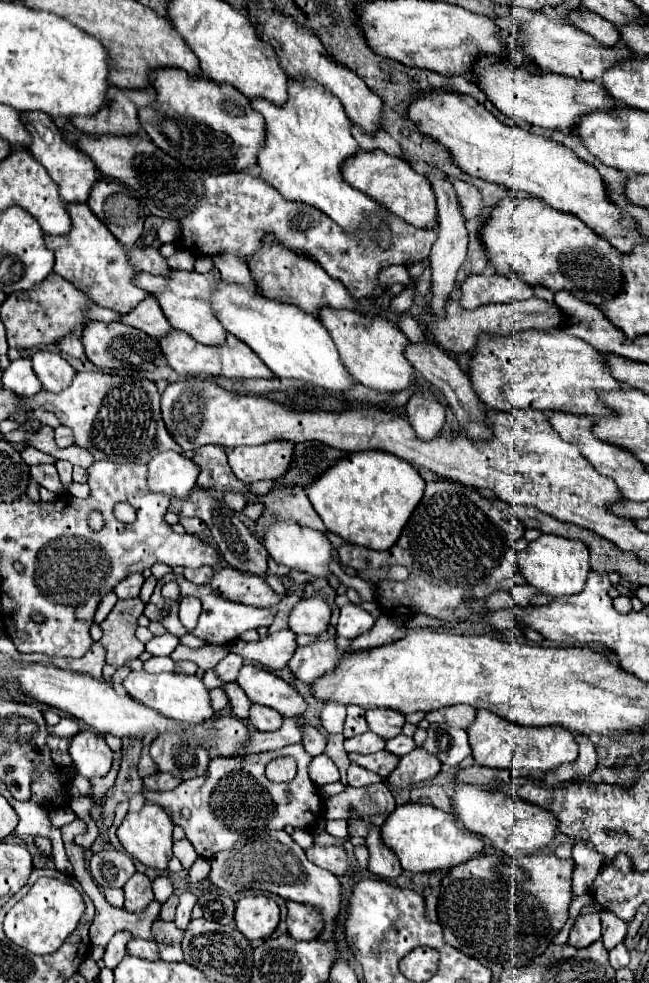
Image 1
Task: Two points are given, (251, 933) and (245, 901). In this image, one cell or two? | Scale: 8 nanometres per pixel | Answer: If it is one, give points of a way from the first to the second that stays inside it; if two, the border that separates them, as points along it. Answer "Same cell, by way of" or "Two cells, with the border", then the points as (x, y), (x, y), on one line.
Same cell, by way of (245, 926)

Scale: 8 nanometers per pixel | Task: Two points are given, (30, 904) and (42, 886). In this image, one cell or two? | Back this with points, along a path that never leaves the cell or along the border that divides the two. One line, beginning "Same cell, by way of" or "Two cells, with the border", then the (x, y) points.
Same cell, by way of (39, 896)

